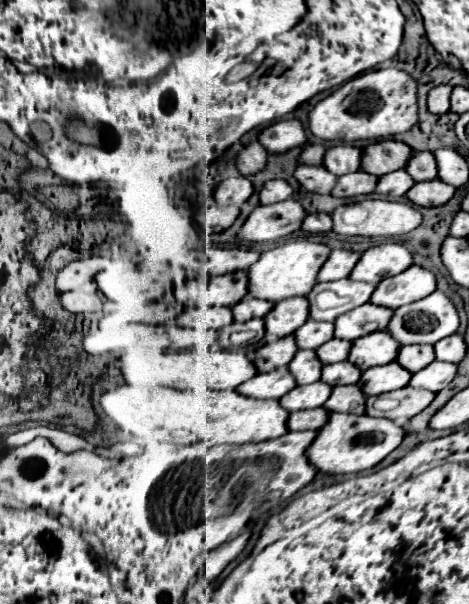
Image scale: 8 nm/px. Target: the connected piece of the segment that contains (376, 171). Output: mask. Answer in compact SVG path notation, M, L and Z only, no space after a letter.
M380 140L364 148L362 170L374 176L382 176L406 166L410 158L410 146L398 140Z

